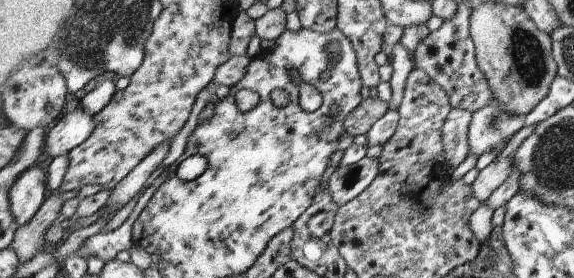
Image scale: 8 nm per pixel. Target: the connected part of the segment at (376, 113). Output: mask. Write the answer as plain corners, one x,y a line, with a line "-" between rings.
379,98
363,99
354,111
347,115
346,129
351,136
367,134
371,126
387,112
389,104

